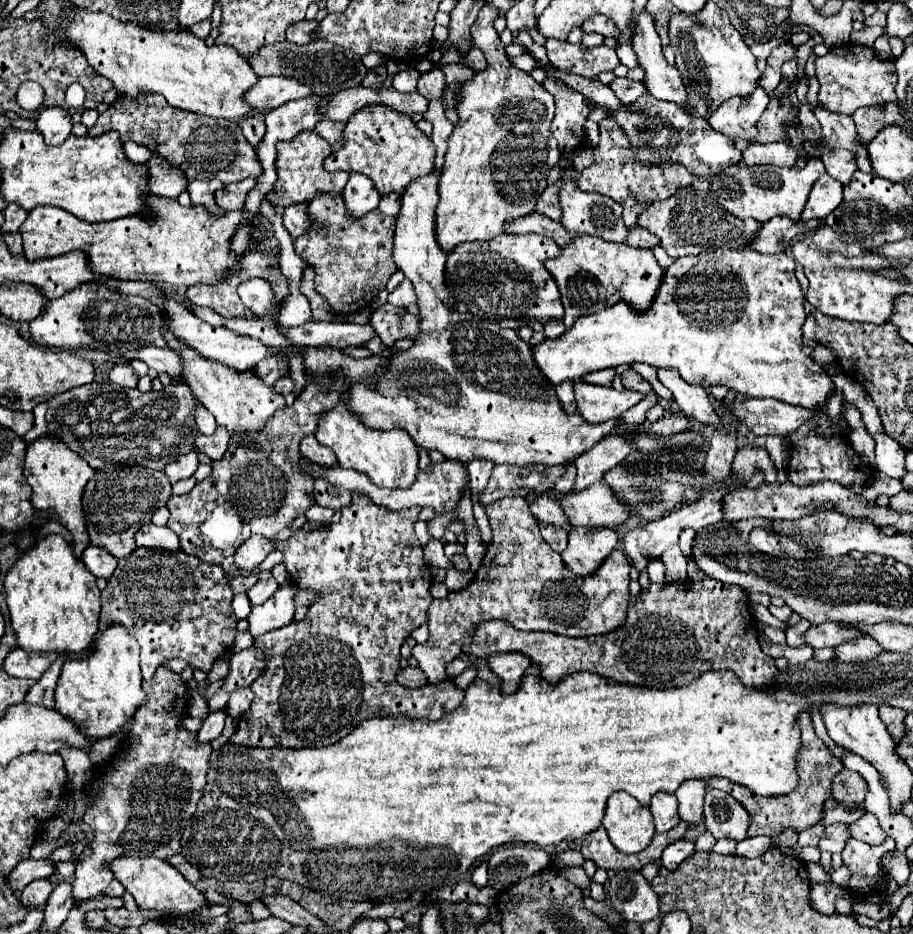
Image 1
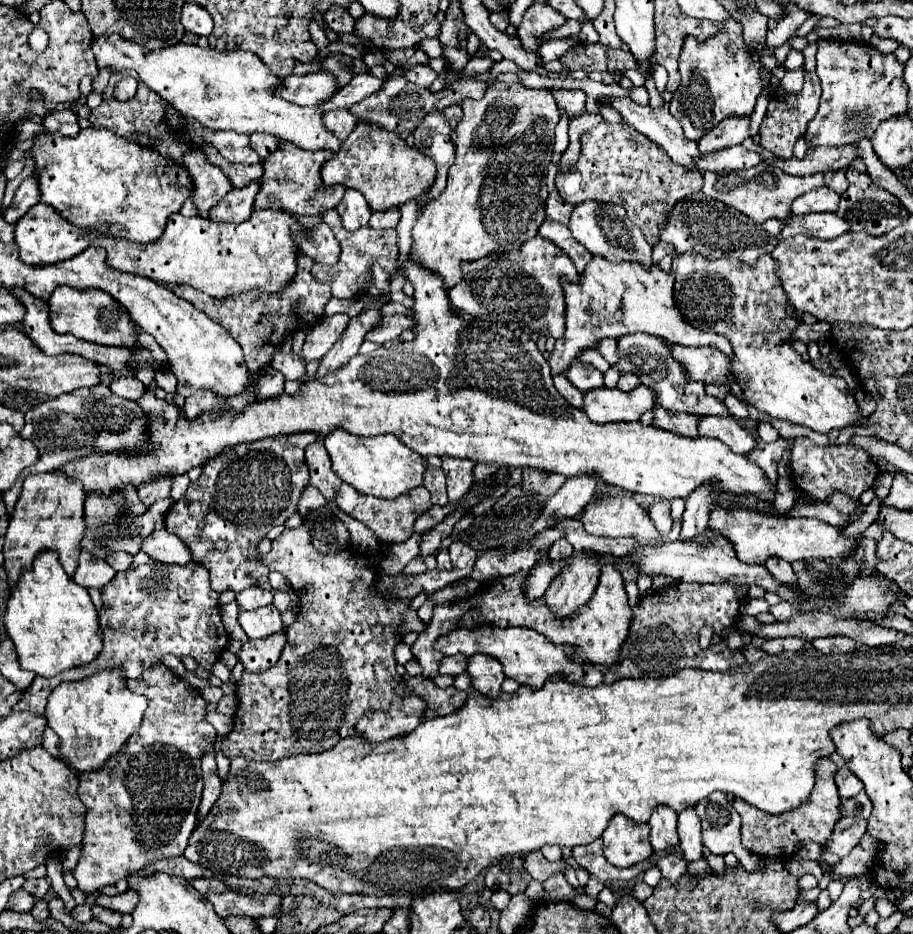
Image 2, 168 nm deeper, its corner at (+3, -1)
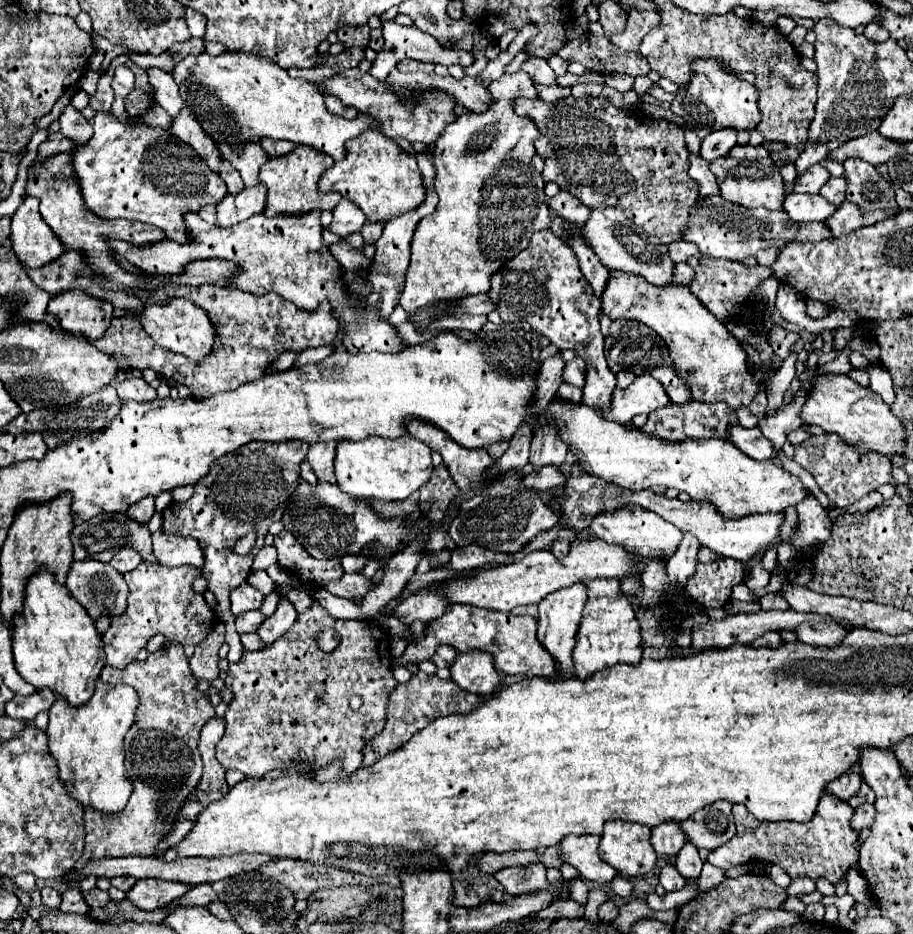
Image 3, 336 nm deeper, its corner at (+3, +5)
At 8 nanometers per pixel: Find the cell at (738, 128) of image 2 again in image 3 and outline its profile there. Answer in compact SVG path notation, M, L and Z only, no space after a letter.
M718 130L716 134L708 134L708 138L702 140L700 156L706 162L714 162L720 156L728 156L732 146L736 146L736 130Z

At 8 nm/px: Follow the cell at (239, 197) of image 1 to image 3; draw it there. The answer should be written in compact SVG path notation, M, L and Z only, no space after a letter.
M256 184L252 188L244 188L240 194L228 194L228 198L224 198L224 202L220 202L220 206L216 206L218 210L218 224L222 228L230 228L236 226L244 220L248 220L254 214L264 212L266 208L266 190L264 186Z

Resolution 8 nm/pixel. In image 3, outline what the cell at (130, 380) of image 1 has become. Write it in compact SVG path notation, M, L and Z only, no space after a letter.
M126 378L116 384L116 390L122 400L136 400L136 402L156 400L156 390L142 378Z

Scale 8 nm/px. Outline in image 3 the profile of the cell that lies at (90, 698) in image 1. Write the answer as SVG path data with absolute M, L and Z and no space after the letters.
M96 682L96 692L84 706L68 706L64 698L58 698L50 708L50 722L46 728L48 752L58 764L58 778L64 782L70 798L80 806L116 814L120 812L130 794L132 780L124 766L124 736L134 722L134 710L138 706L136 690L130 686L104 686Z

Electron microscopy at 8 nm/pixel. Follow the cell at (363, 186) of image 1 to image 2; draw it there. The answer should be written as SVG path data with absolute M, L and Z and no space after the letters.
M346 188L346 194L344 194L342 202L336 206L336 210L342 216L344 228L348 228L348 230L362 228L364 224L368 224L368 220L372 216L362 192L358 192L354 188Z

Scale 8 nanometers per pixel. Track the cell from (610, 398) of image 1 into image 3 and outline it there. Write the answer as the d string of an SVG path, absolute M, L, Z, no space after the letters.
M650 374L636 376L628 388L616 388L612 394L612 406L608 414L602 414L606 420L616 420L620 424L630 422L636 414L650 414L662 406L668 406L670 398L664 386Z

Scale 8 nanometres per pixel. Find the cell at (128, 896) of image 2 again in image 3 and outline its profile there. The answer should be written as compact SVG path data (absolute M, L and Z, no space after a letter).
M144 878L144 880L138 880L136 886L126 896L132 898L132 902L136 902L136 906L140 906L142 910L156 910L174 902L190 888L194 888L194 884Z

